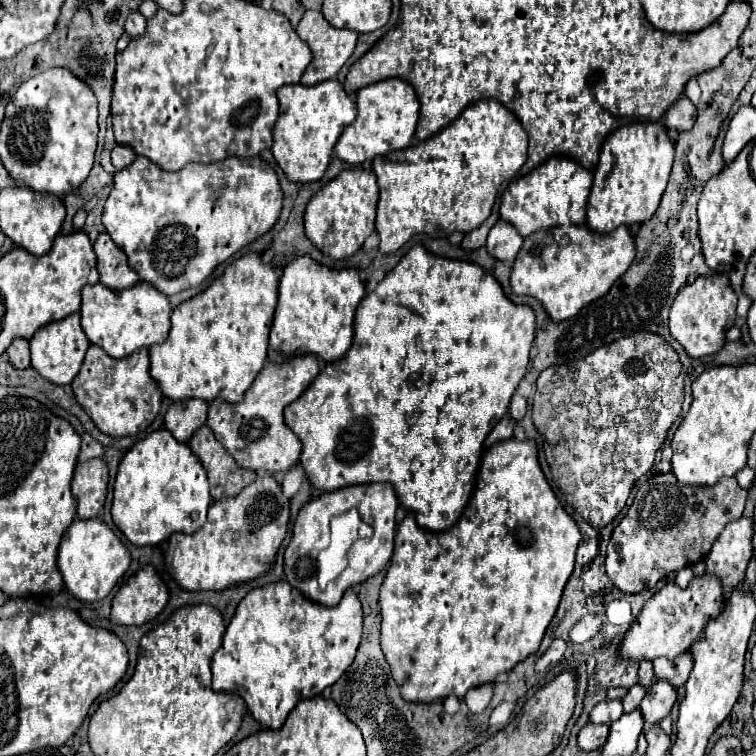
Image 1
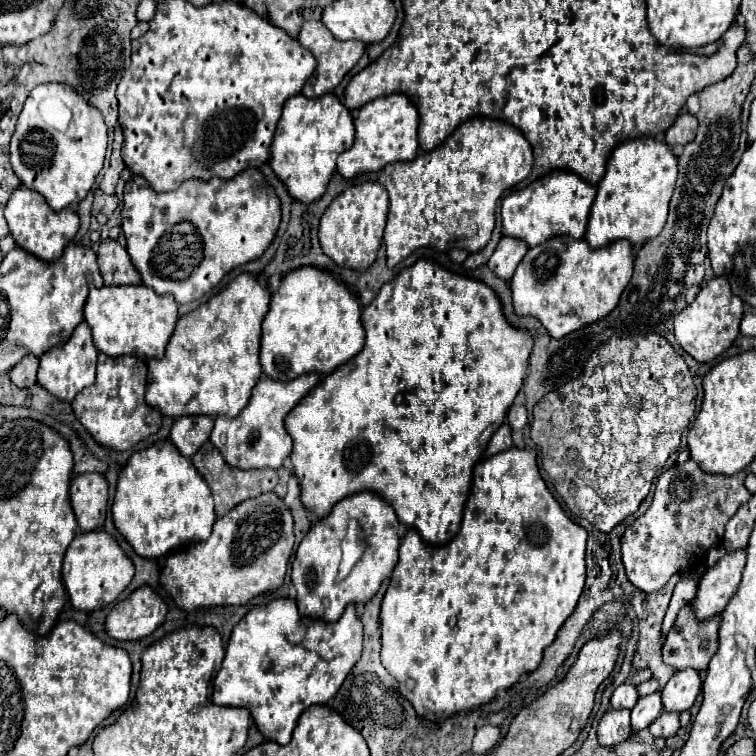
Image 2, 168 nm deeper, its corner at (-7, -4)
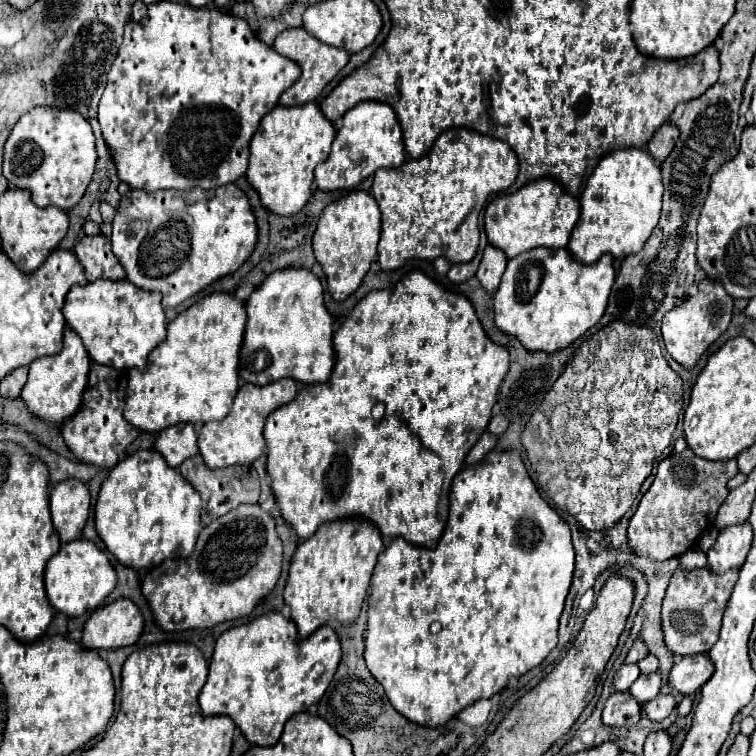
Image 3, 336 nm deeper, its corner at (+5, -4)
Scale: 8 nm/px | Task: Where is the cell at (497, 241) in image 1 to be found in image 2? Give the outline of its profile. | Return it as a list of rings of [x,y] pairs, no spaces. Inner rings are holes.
[[[504,236],[504,238],[500,238],[492,258],[488,260],[488,268],[492,268],[492,272],[496,276],[500,276],[502,280],[510,280],[514,276],[514,270],[516,270],[518,262],[524,258],[526,250],[528,248],[522,240]]]

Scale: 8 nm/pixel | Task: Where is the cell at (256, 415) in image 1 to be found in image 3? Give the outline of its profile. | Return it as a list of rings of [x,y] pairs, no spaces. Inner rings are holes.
[[[292,378],[276,380],[268,386],[256,386],[256,384],[242,384],[234,398],[232,412],[220,420],[220,422],[206,422],[200,426],[198,432],[198,448],[208,464],[208,468],[226,468],[236,464],[252,464],[258,460],[266,448],[264,442],[264,424],[272,410],[276,410],[282,404],[288,404],[298,394],[298,382]]]

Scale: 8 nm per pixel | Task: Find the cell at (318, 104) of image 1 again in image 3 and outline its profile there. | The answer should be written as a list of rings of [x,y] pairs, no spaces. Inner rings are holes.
[[[314,102],[292,108],[278,104],[264,116],[250,144],[250,164],[246,178],[256,188],[262,204],[270,212],[278,216],[294,216],[304,208],[312,196],[314,168],[326,160],[334,138],[334,124]]]

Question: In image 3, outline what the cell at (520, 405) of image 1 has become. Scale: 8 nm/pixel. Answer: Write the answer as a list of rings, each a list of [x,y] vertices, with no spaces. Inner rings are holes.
[[[496,414],[488,424],[488,432],[496,434],[496,436],[500,436],[506,428],[508,428],[508,418],[504,414]]]

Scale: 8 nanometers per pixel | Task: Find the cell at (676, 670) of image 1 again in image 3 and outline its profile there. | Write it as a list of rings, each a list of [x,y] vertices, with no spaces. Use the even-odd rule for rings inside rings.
[[[680,568],[672,574],[664,602],[662,602],[662,634],[664,644],[674,656],[696,656],[708,652],[716,642],[720,632],[720,620],[726,602],[736,584],[736,572],[726,572],[724,576],[712,576],[708,568],[682,572]]]

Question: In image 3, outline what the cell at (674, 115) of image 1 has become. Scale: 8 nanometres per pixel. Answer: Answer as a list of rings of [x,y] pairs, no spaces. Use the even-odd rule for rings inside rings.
[[[670,122],[662,124],[654,132],[652,140],[648,142],[648,152],[652,154],[652,158],[656,160],[656,164],[662,164],[668,158],[670,150],[674,148],[674,144],[678,140],[678,134],[680,134],[680,130],[674,124],[670,124]]]

